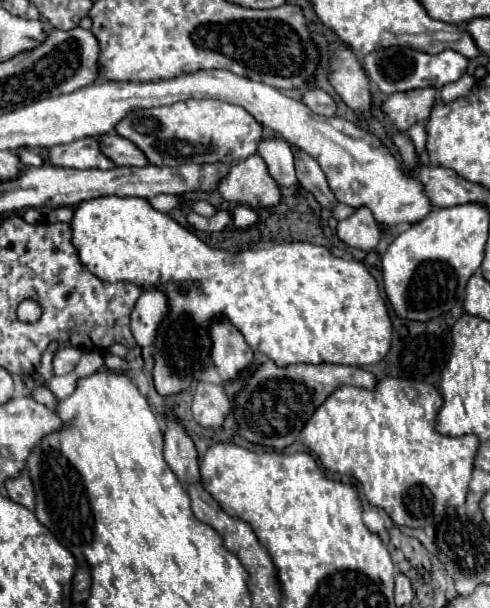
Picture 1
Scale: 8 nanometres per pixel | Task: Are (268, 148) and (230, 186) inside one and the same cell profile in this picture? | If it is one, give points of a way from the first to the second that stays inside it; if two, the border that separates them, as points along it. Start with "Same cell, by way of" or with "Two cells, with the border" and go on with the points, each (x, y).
Two cells, with the border (257, 153), (258, 156), (260, 156), (260, 158), (262, 158), (262, 160), (264, 160), (264, 162), (266, 163), (270, 176), (279, 184), (279, 187)

